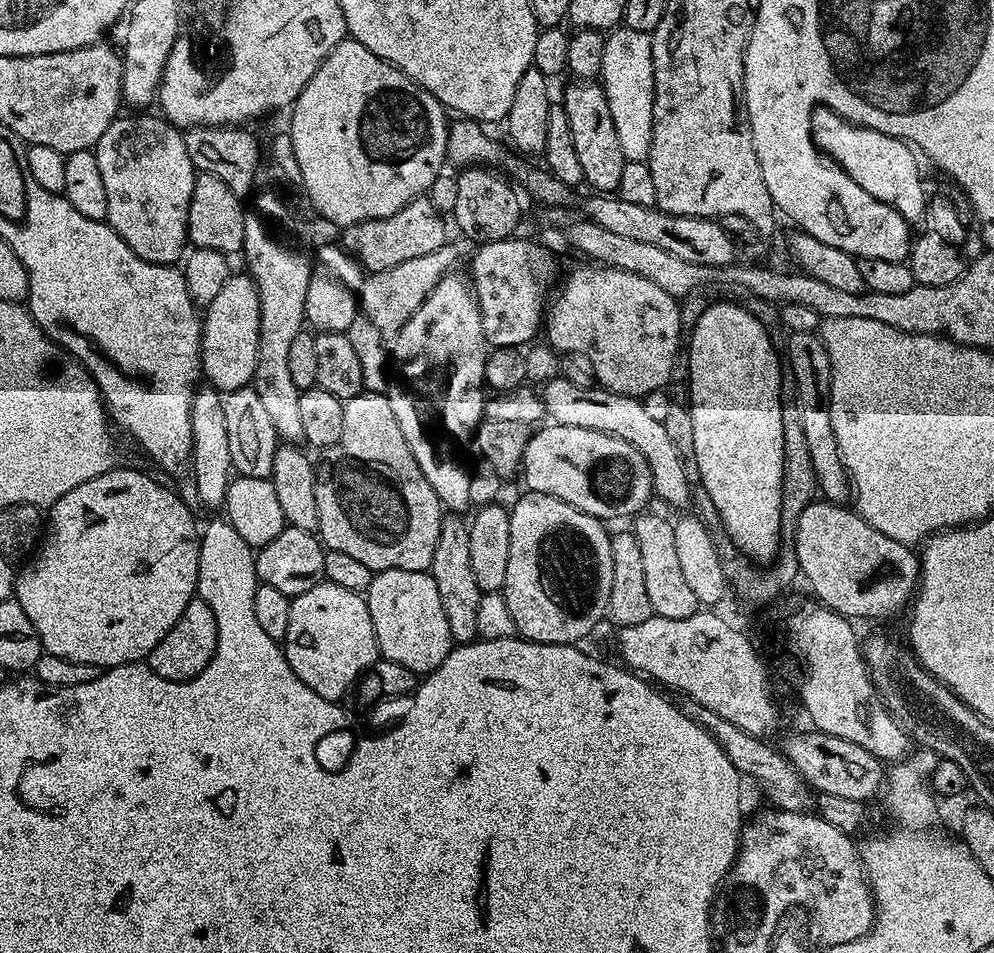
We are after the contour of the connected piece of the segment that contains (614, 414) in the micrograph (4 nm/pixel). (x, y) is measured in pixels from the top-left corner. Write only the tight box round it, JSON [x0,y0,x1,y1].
[542,374,690,508]

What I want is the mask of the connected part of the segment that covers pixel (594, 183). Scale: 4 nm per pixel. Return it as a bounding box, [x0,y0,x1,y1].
[562,82,625,194]

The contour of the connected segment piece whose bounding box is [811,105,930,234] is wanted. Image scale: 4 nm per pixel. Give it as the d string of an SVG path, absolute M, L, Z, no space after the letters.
M817 105L811 114L811 136L816 147L827 153L868 194L902 214L915 233L924 234L929 231L927 213L930 204L926 202L922 174L915 156L917 153L907 141L852 124L824 105Z

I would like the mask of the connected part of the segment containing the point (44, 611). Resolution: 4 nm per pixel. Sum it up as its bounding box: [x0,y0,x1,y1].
[14,466,200,670]

